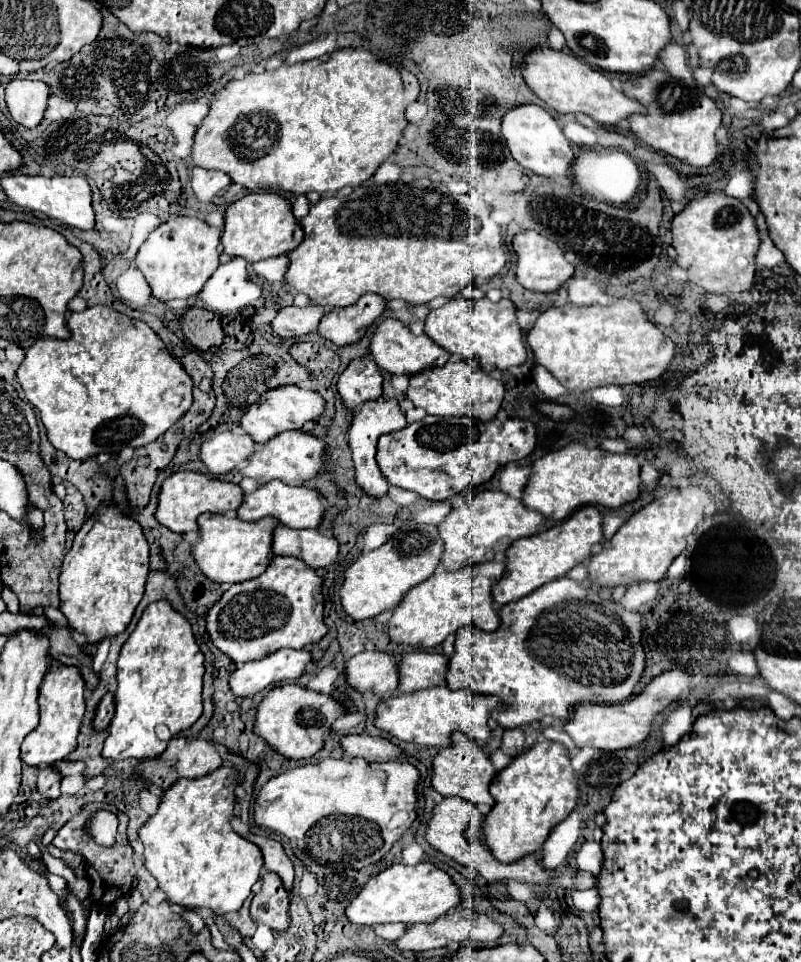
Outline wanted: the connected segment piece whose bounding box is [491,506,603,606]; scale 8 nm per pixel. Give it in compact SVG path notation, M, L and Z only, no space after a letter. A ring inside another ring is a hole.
M583 506L573 512L567 520L533 534L531 538L521 538L513 542L513 546L505 552L505 574L493 586L491 596L497 606L505 606L531 594L539 586L565 576L573 566L585 564L591 558L591 550L603 542L601 530L601 514L595 506Z

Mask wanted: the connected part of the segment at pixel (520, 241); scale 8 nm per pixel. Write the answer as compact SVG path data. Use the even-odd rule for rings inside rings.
M525 230L525 232L519 232L513 236L513 250L517 254L517 282L527 288L527 290L535 290L535 292L555 292L561 288L561 284L565 280L569 280L573 276L573 264L569 264L561 252L561 248L541 236L539 232L533 232L533 230Z

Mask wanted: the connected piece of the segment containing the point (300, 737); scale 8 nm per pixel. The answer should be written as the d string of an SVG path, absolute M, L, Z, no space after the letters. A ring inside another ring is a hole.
M297 684L275 686L263 696L257 708L253 732L285 758L309 758L323 746L323 730L329 732L333 720L343 712L345 710L339 702L321 692L313 692Z

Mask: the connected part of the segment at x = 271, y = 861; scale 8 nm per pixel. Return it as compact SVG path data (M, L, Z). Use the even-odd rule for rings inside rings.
M247 834L247 840L251 840L253 844L259 846L259 850L263 852L263 860L265 860L265 868L271 872L277 872L283 880L283 886L291 892L293 888L293 864L287 858L283 846L267 836L255 836L255 834Z

